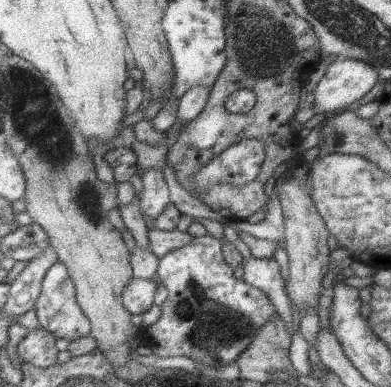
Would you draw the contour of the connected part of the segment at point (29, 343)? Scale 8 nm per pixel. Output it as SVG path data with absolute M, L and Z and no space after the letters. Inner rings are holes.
M46 329L29 330L18 344L18 355L35 367L46 369L57 364L58 349L55 340L58 337Z

